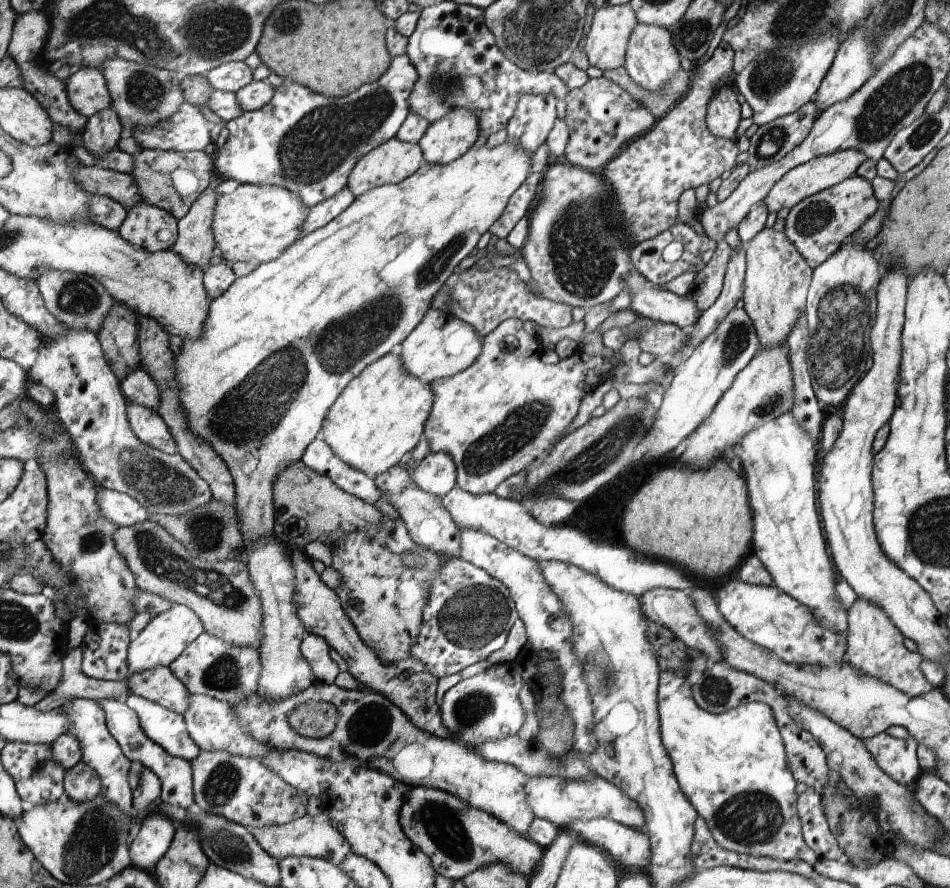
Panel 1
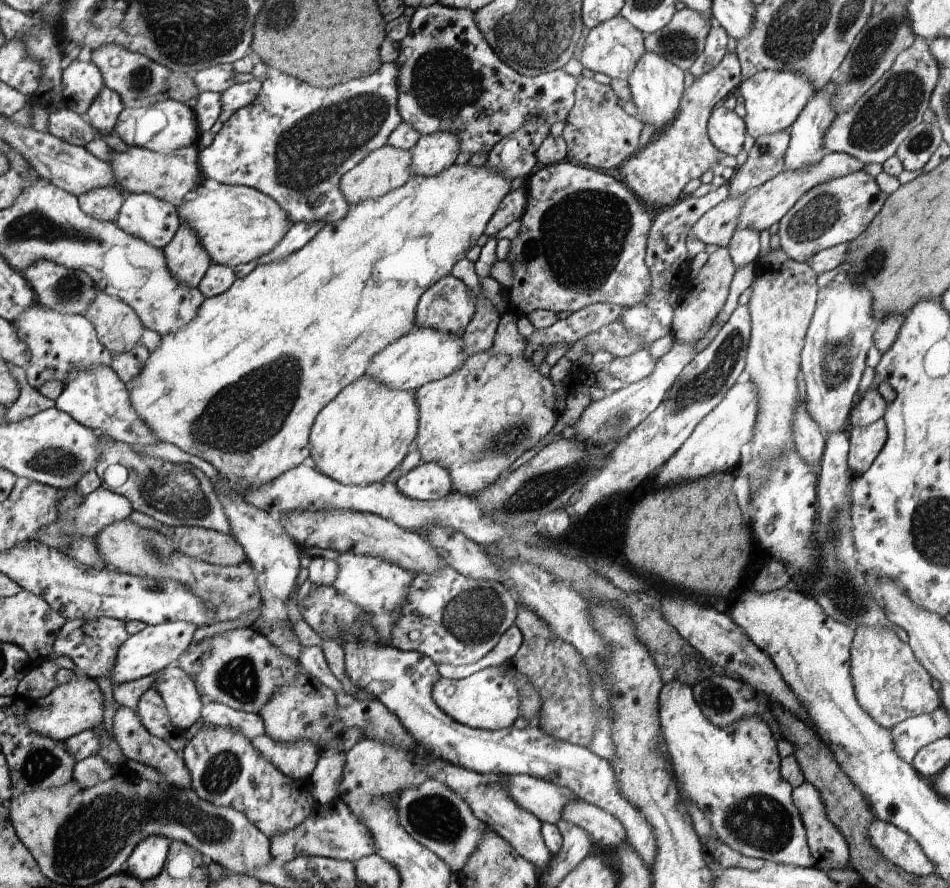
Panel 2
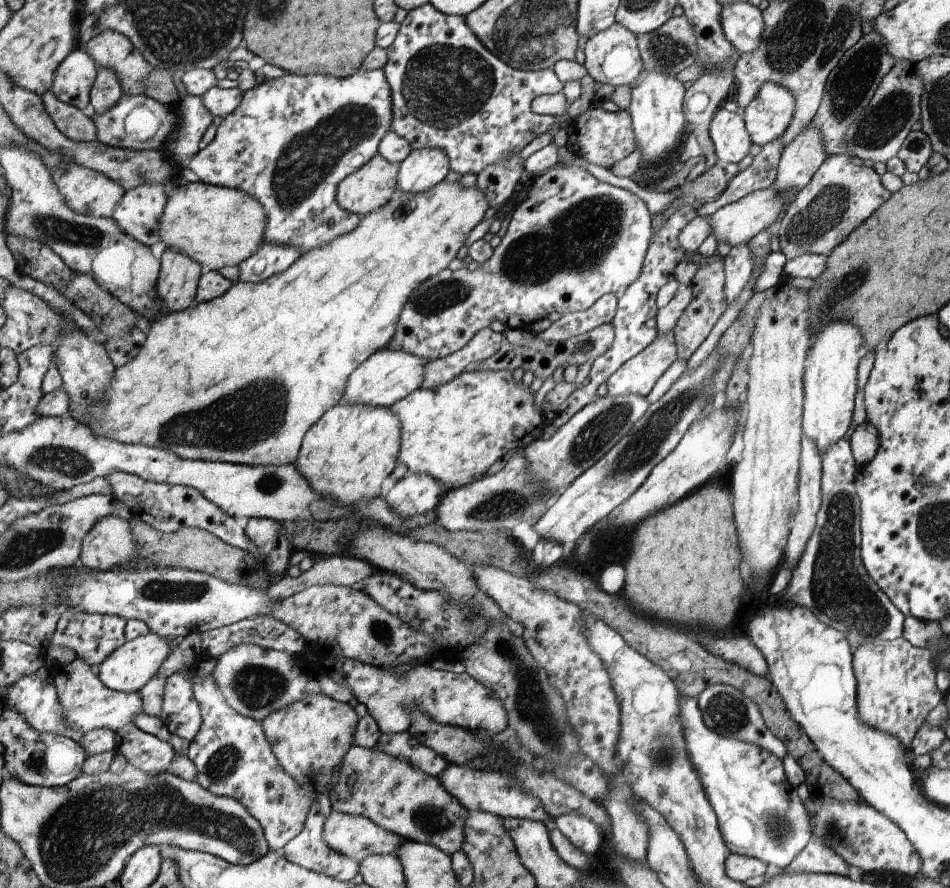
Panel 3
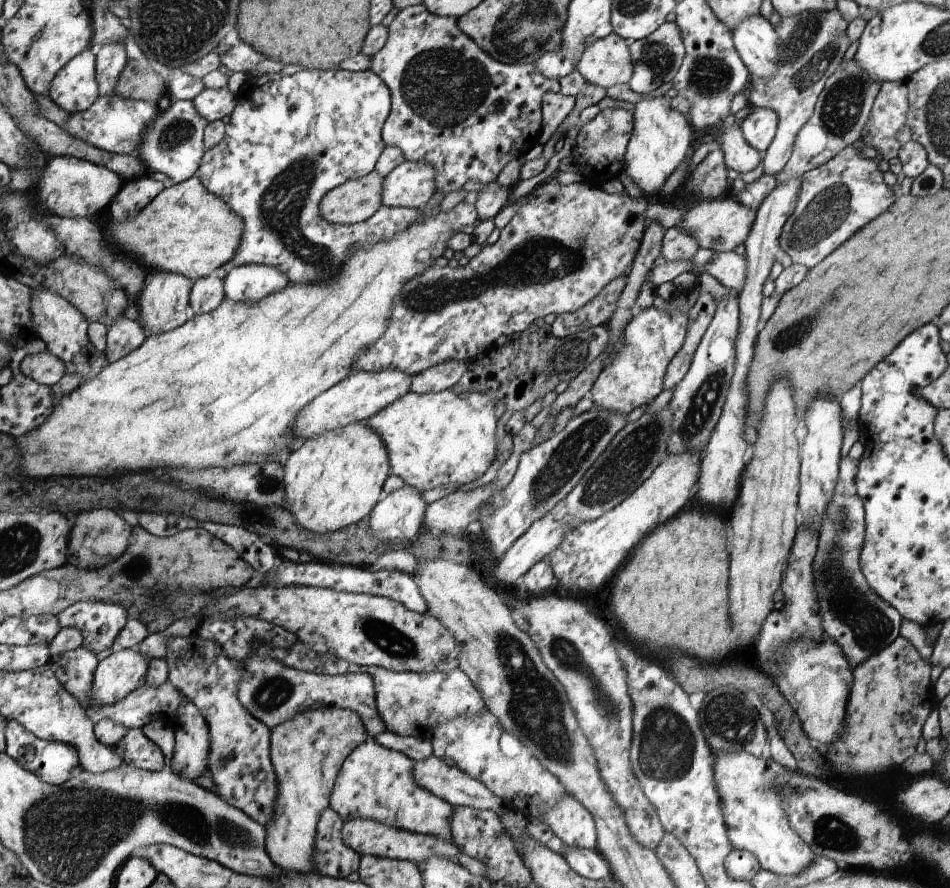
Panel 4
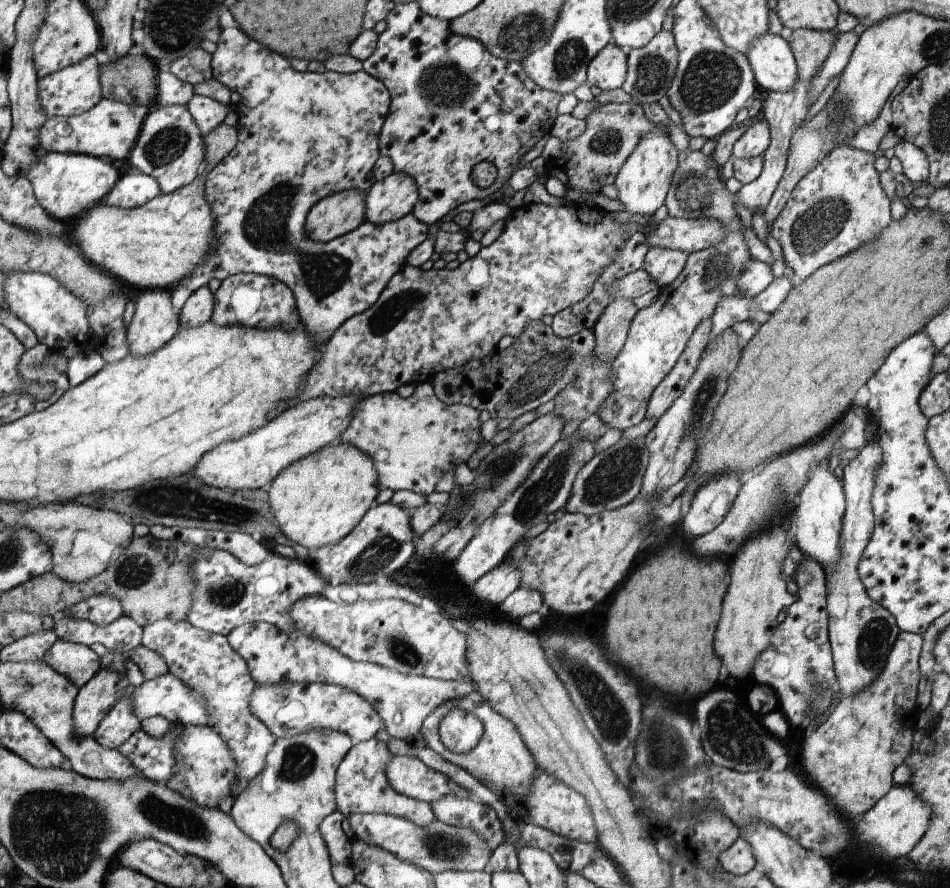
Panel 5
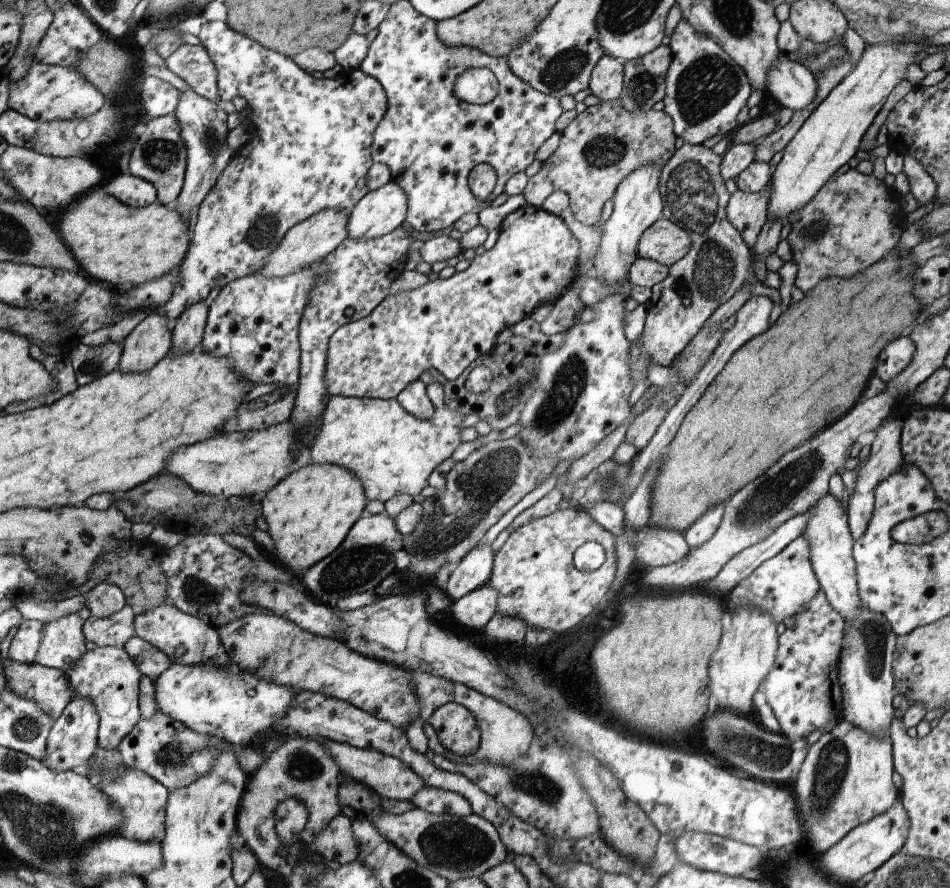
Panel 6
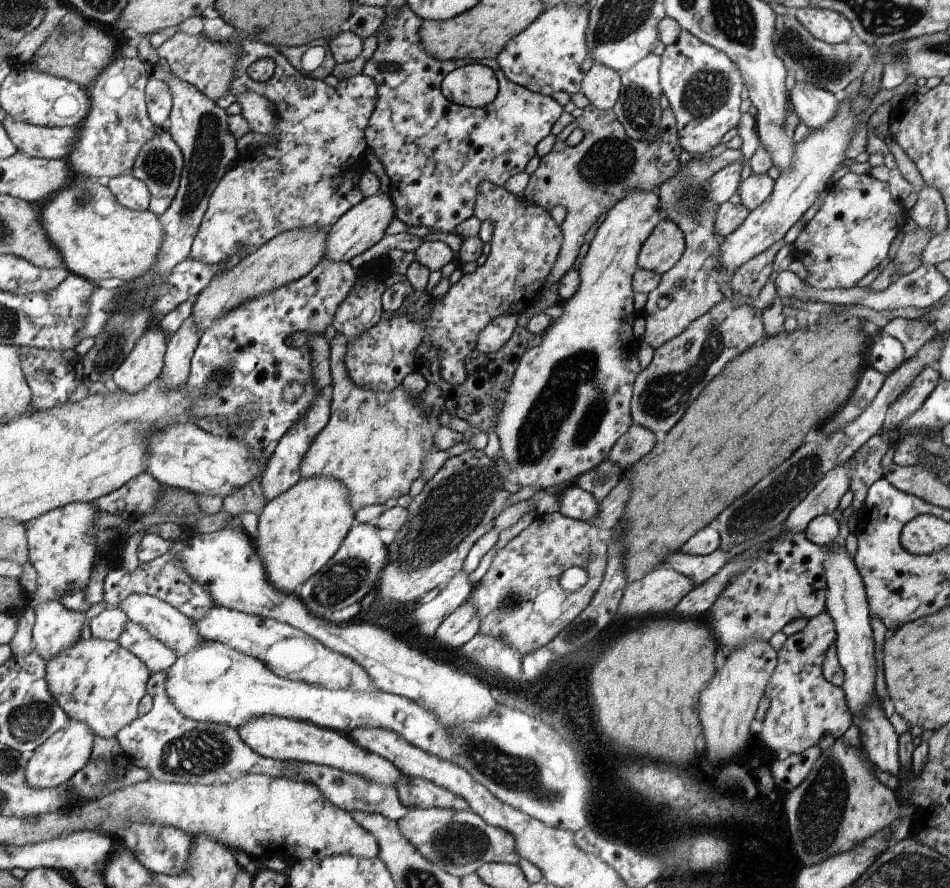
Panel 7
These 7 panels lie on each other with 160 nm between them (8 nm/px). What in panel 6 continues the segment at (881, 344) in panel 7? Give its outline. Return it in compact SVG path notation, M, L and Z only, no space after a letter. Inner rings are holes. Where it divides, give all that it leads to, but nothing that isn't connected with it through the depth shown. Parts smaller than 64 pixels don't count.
M900 336L888 343L878 355L874 376L885 383L890 382L913 362L916 343L909 336Z

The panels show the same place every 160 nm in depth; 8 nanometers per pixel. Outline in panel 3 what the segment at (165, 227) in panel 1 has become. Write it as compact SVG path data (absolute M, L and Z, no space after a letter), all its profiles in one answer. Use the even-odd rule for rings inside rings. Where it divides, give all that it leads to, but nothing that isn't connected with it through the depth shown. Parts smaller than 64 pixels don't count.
M144 184L128 189L116 206L113 219L124 232L150 247L158 238L160 216L167 206L168 186Z

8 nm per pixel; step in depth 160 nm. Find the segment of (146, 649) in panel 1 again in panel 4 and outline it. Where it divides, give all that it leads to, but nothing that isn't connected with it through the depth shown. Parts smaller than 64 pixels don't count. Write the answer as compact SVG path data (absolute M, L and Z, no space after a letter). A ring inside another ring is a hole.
M138 648L114 651L110 656L99 662L95 667L93 688L91 690L91 705L113 705L127 697L135 688L146 682L149 670L150 655L145 655Z

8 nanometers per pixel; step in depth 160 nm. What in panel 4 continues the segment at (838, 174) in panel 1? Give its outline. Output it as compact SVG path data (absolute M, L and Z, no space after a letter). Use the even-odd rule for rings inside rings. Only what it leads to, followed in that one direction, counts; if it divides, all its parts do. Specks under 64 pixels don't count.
M729 194L721 199L710 199L693 204L678 227L696 238L699 247L718 253L734 251L740 244L743 244L747 240L756 218L756 211L740 203L733 195Z

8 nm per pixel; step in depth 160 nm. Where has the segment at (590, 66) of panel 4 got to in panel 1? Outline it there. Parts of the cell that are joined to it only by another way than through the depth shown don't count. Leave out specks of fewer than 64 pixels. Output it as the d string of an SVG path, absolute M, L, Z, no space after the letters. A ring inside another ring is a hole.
M629 3L596 10L591 32L585 38L589 64L603 71L622 67L629 38L638 23Z

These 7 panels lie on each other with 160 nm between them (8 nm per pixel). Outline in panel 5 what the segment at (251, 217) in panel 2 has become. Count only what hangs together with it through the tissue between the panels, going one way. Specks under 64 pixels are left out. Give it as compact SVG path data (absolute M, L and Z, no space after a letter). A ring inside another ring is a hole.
M200 172L200 178L196 178L196 182L191 182L174 193L161 192L150 202L133 209L111 207L104 202L96 204L84 215L80 215L80 222L76 225L76 238L83 253L96 266L102 267L108 274L116 275L125 284L141 290L172 288L172 284L178 284L184 277L188 277L217 252L216 218L213 217L211 203L206 198L202 178L204 174Z

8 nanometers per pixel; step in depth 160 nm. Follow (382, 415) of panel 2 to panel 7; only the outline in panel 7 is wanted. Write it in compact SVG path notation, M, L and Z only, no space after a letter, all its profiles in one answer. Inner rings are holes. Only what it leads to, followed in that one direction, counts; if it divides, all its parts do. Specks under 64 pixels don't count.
M318 476L318 478L301 479L288 492L280 494L278 498L270 500L265 505L258 518L258 532L256 532L256 550L264 564L268 580L286 594L296 593L299 586L319 573L325 565L339 552L342 540L351 533L350 526L354 522L354 510L350 506L348 488L342 486L340 480Z

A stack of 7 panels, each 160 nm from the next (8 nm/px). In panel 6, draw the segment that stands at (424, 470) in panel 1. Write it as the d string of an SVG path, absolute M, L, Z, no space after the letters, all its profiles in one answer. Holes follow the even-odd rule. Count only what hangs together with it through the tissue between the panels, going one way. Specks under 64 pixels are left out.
M384 513L364 516L355 523L346 541L335 551L320 560L300 577L307 594L316 602L329 609L336 610L338 600L356 594L374 590L386 576L396 570L394 552L402 548L402 536L396 523ZM400 540L400 544L398 544Z

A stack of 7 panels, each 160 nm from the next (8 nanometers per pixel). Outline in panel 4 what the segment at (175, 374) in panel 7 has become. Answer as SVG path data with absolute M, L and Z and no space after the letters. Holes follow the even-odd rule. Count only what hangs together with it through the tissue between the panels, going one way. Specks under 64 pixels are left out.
M210 274L207 277L196 279L191 286L189 305L193 314L212 312L226 300L225 284L223 279Z

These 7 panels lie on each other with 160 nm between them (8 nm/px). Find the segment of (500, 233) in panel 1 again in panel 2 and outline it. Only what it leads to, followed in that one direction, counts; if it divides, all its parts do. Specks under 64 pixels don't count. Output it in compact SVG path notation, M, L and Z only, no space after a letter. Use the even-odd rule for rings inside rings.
M526 185L512 190L503 198L502 206L500 206L494 216L491 218L486 230L489 237L495 237L502 228L506 228L508 224L514 220L520 220L525 213L527 201Z

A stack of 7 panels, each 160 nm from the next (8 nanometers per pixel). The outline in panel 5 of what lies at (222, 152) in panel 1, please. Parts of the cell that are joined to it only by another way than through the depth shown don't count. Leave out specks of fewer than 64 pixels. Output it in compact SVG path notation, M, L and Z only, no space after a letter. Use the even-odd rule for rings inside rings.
M231 27L222 28L220 30L218 29L216 44L217 48L212 54L213 58L211 61L216 80L230 86L234 78L230 78L230 72L228 72L228 70L258 70L258 72L254 72L254 74L258 74L260 90L270 90L270 92L268 92L268 96L266 96L266 100L264 100L261 99L260 96L250 98L250 94L244 93L243 88L235 88L242 96L239 103L235 106L236 112L239 114L238 124L235 127L238 132L238 141L229 154L224 156L214 169L209 172L205 186L206 198L211 203L213 217L216 218L217 252L213 253L188 277L184 277L183 280L180 281L180 284L188 286L190 292L193 293L196 289L208 285L208 282L210 282L212 278L218 278L218 280L223 281L232 275L240 273L256 273L280 279L282 282L287 283L295 293L295 301L298 303L300 322L305 324L305 327L311 336L311 343L314 343L318 348L322 348L322 346L328 342L332 334L338 332L339 326L342 326L344 322L350 317L354 317L355 314L363 313L367 308L370 308L370 306L374 305L375 302L379 300L380 296L382 296L383 290L387 288L388 281L395 276L394 272L398 272L398 270L402 268L402 262L406 263L408 254L416 248L416 244L424 242L429 235L429 226L425 222L419 221L412 213L408 213L406 216L403 216L398 220L382 223L381 226L366 221L360 225L358 229L354 229L352 232L343 234L342 236L329 240L328 242L315 241L314 239L311 239L308 234L308 214L310 214L311 208L321 198L342 192L343 190L351 189L352 187L358 190L369 191L376 182L380 182L380 179L375 177L374 168L381 156L379 149L379 136L385 118L389 113L389 106L391 103L389 90L384 86L384 83L380 79L368 74L364 69L350 74L338 74L337 72L328 70L322 73L295 71L292 69L291 60L278 54L276 51L270 50L266 45L259 43L256 39L252 39L250 36L245 35L239 28Z

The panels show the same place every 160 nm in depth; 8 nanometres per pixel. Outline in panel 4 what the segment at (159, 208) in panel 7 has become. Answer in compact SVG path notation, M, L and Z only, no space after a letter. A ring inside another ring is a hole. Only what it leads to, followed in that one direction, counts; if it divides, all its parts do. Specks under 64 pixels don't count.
M170 100L162 108L158 121L153 121L152 126L144 136L141 145L140 158L147 164L149 172L164 172L174 178L177 183L186 181L195 175L196 170L202 165L204 150L204 128L208 126L197 110L195 103L187 100Z

